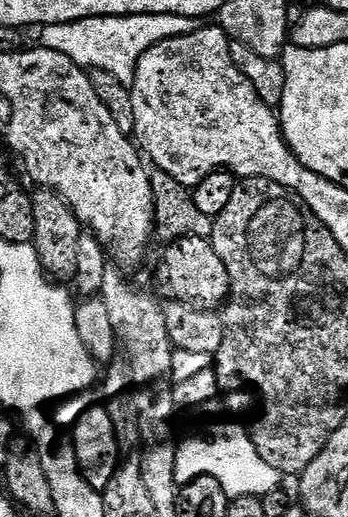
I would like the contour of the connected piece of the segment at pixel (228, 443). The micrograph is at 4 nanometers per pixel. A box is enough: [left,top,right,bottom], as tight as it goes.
[175,422,284,498]

